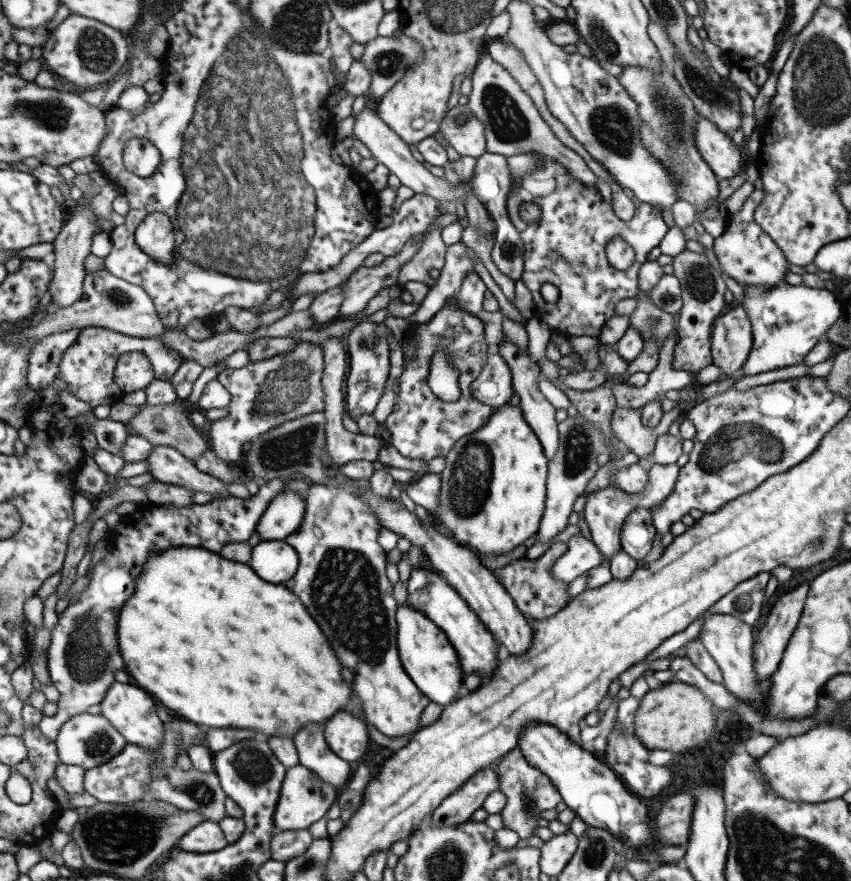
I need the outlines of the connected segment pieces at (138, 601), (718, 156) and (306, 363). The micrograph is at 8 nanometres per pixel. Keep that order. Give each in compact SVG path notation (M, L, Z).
M171 548L171 550L165 550L163 554L157 554L146 560L143 572L137 578L135 592L123 604L123 612L119 612L117 642L119 642L125 668L133 676L137 686L145 688L153 698L157 698L169 710L175 710L175 712L179 710L181 718L209 728L241 728L241 730L253 730L255 734L263 734L267 738L269 736L291 738L305 724L321 724L329 720L329 716L343 710L351 700L351 690L341 678L339 660L335 658L333 650L327 646L327 640L323 638L323 632L317 628L317 624L307 614L303 604L295 598L295 594L291 594L287 588L279 584L264 582L259 576L255 576L255 572L246 563L224 560L218 556L218 553L211 553L206 549Z
M698 116L694 138L701 159L709 165L717 179L729 180L743 172L739 148L710 121Z
M300 341L287 355L248 362L238 369L221 368L217 372L215 376L217 382L230 396L227 405L228 414L209 422L209 440L219 460L234 467L241 460L246 444L259 434L285 421L312 412L322 412L325 406L325 394L321 390L321 375L323 375L321 347L319 344Z

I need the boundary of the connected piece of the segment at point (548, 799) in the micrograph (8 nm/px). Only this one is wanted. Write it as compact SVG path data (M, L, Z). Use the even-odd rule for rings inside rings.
M517 747L500 758L495 767L495 774L499 784L498 790L505 795L505 805L499 811L503 822L502 828L516 832L520 840L534 836L534 831L538 828L535 820L541 817L541 812L554 809L563 801L557 789L537 767L527 763L521 749Z

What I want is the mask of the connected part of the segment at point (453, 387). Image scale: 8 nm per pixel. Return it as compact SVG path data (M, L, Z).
M438 351L432 355L428 365L427 384L439 400L455 402L459 398L458 374L448 357Z

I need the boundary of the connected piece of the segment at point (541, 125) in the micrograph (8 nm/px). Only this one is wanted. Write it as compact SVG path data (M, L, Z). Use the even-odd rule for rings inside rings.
M485 48L479 51L470 78L471 94L468 96L464 109L466 114L477 118L483 124L486 153L505 157L530 153L551 158L559 162L561 166L565 166L577 182L597 189L596 174L589 170L581 156L566 148L555 138L550 128L540 118L531 98L501 64L497 63L495 66L495 60Z

